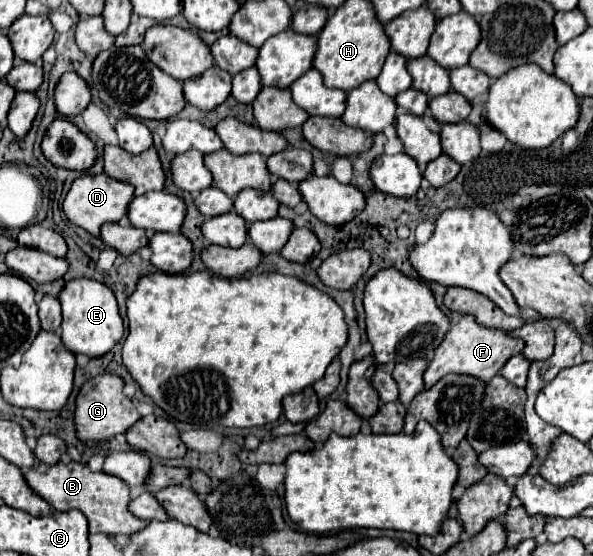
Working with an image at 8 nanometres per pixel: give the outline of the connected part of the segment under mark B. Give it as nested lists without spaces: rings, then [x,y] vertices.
[[[61,461],[55,465],[39,463],[33,471],[25,473],[27,485],[43,497],[55,511],[69,511],[69,509],[79,509],[89,521],[89,531],[91,533],[105,533],[105,535],[117,535],[117,533],[137,533],[145,527],[141,519],[129,513],[127,505],[131,501],[129,497],[129,487],[119,481],[117,477],[111,477],[107,473],[93,473],[87,465],[83,463],[67,463],[63,465]]]

